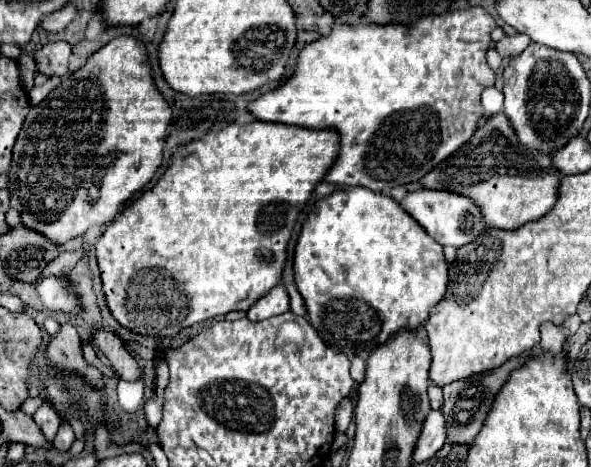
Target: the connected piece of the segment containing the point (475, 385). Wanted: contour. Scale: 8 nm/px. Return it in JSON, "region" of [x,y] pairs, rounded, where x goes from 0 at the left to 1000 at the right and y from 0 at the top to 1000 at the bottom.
{"region":[[[878,760],[875,769],[861,769],[854,782],[848,786],[838,786],[831,794],[821,794],[807,807],[794,807],[794,812],[780,812],[780,816],[770,816],[770,820],[760,820],[750,829],[750,842],[753,842],[753,863],[750,863],[750,884],[753,884],[753,949],[780,949],[780,953],[790,953],[804,940],[807,923],[814,919],[817,901],[821,901],[821,889],[827,884],[831,876],[831,863],[834,863],[834,850],[841,846],[841,837],[848,833],[848,824],[854,820],[854,812],[861,807],[861,799],[868,790],[875,790],[878,782],[885,782],[892,773],[892,764],[898,760]]]}

